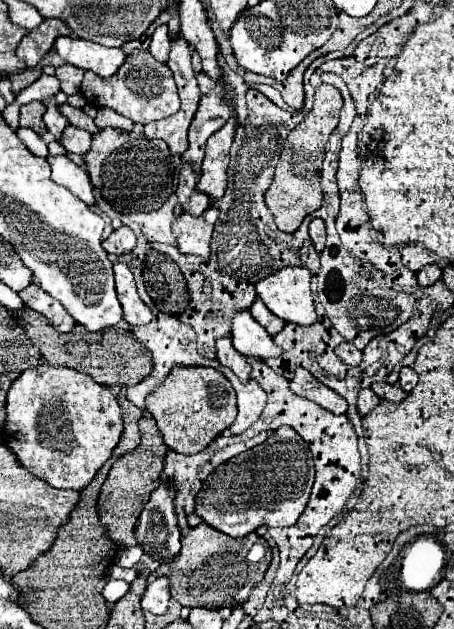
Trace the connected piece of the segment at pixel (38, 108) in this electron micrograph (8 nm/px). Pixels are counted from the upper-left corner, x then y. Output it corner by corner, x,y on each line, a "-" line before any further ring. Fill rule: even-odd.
30,102
20,106
20,126
28,126
36,134
44,134
46,132
46,126
42,122
44,112
46,112
46,106
42,102

